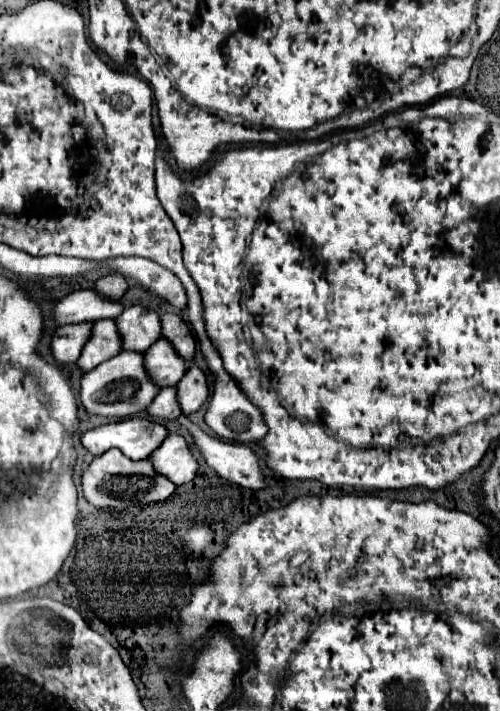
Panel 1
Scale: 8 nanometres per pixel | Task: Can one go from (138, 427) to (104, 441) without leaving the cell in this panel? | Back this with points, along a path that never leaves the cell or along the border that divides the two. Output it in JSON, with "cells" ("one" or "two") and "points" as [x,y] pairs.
{"cells":"one","points":[[113,437]]}

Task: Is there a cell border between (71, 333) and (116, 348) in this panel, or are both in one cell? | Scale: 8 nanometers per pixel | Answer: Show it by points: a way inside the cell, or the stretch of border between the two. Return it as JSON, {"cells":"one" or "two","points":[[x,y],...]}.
{"cells":"two","points":[[77,363],[78,358],[82,355],[84,346],[90,340],[93,321]]}

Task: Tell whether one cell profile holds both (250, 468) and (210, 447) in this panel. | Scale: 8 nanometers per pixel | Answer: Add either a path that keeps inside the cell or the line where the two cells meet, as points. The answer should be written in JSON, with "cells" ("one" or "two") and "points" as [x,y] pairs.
{"cells":"one","points":[[230,460]]}

